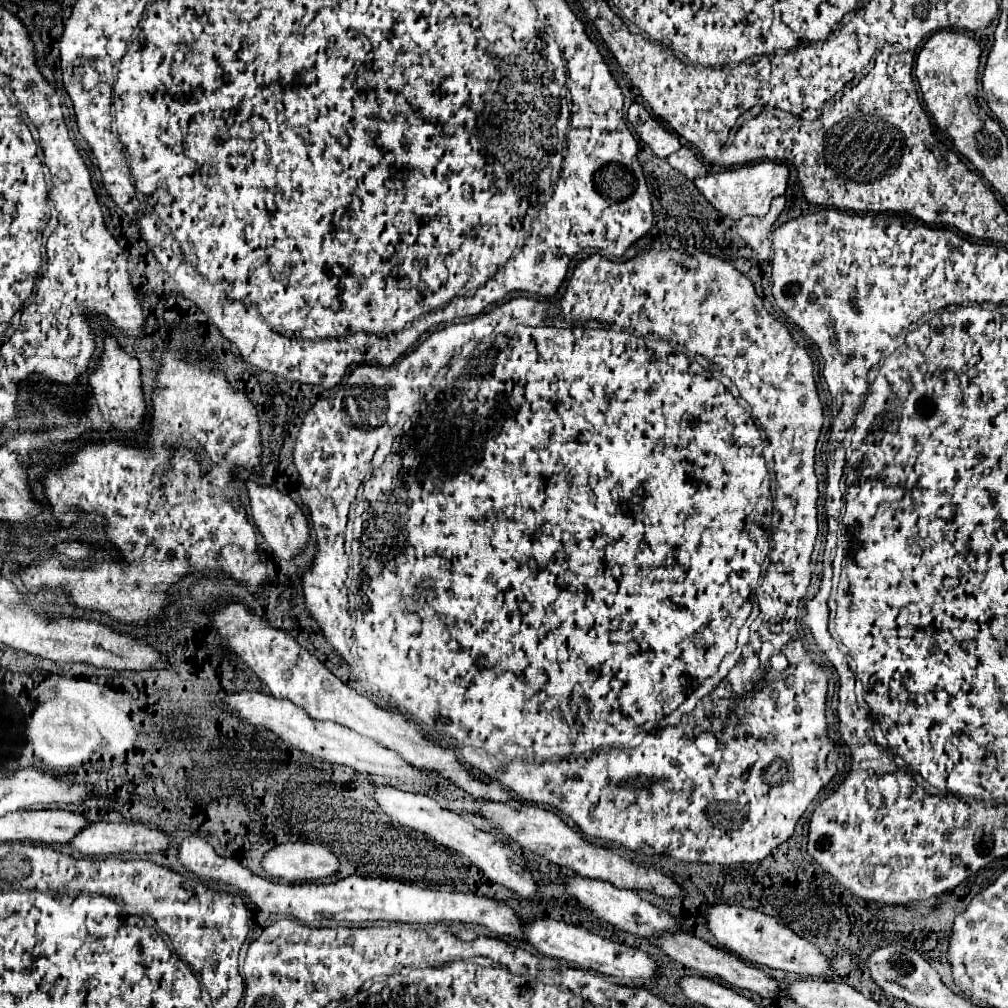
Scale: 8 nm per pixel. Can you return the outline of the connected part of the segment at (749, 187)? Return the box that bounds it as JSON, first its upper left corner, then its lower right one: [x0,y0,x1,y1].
[694,160,788,220]

